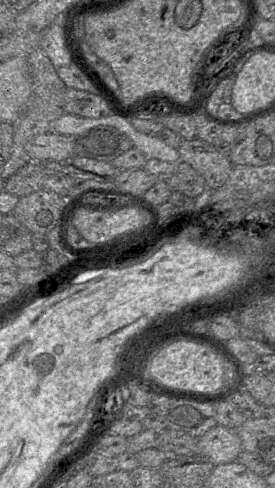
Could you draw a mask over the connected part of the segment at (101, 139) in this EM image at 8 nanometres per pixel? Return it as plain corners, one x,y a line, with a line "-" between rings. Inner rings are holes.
98,125
74,138
74,155
112,162
133,147
124,132
111,125

